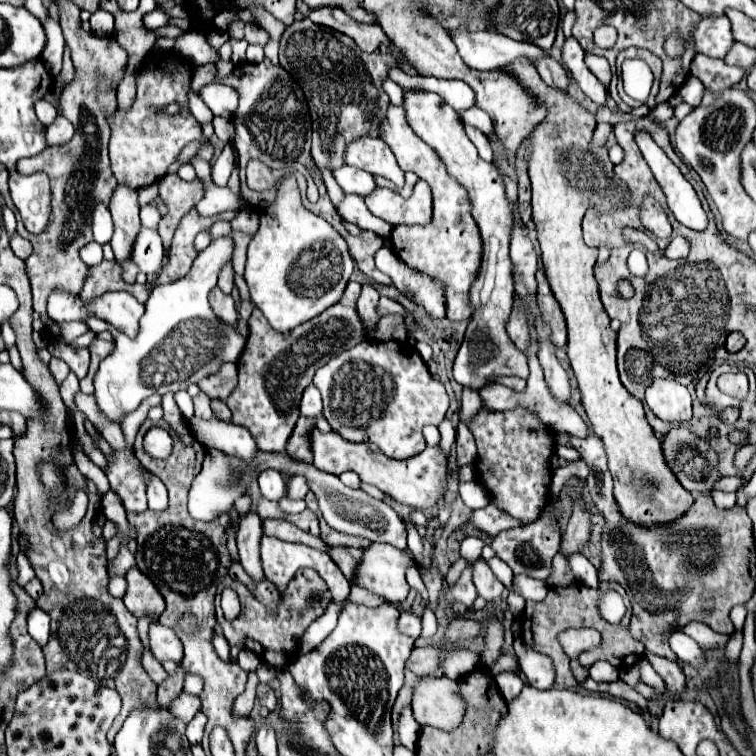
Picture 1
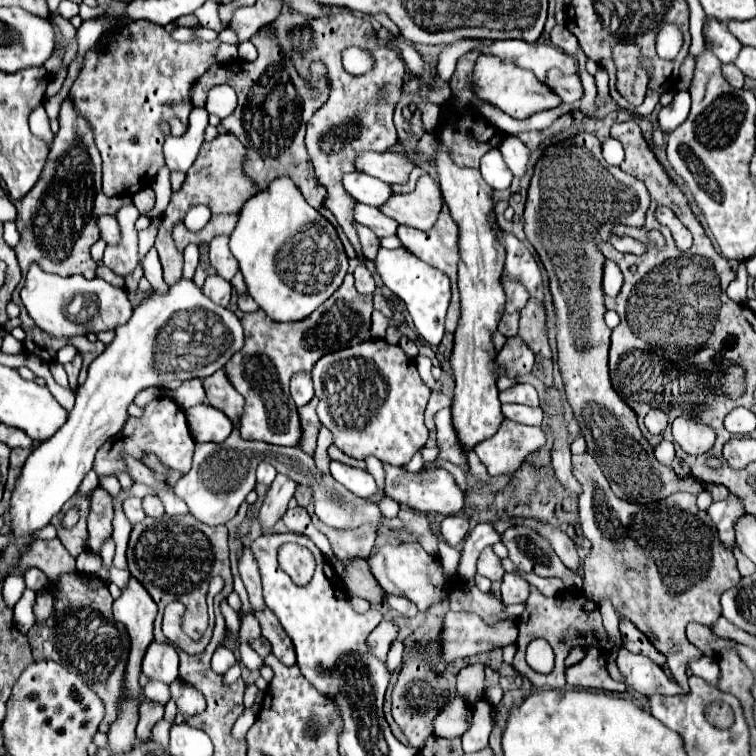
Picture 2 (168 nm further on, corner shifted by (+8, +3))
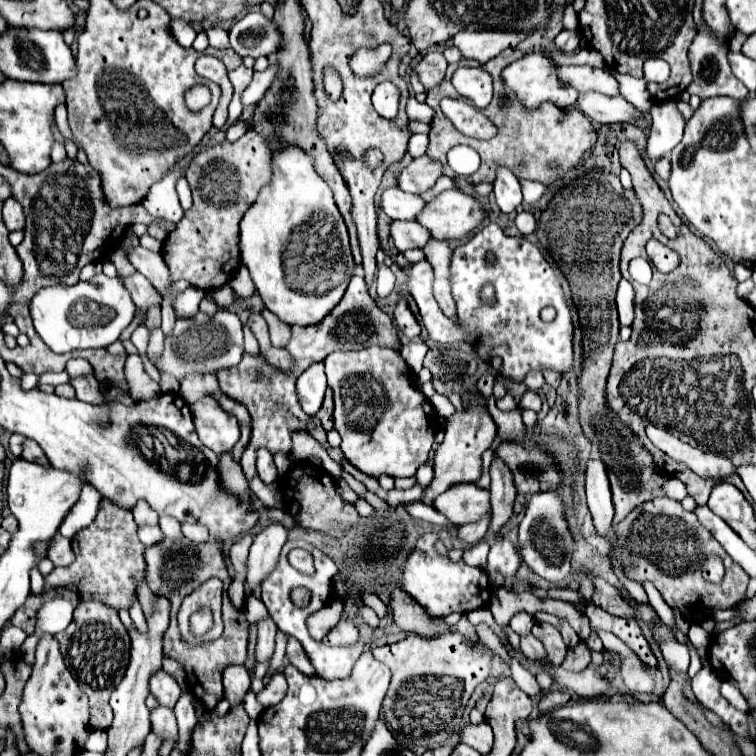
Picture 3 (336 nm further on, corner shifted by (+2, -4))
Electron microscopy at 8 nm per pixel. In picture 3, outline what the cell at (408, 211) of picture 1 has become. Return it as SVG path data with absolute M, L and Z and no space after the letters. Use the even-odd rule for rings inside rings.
M447 189L425 205L425 211L417 215L433 239L463 239L471 229L483 221L483 207L467 193L459 189Z

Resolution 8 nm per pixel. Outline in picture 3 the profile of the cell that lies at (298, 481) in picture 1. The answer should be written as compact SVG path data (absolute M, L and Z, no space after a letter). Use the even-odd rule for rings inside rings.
M273 523L265 531L261 531L249 551L249 571L247 571L247 583L245 593L251 595L253 587L263 581L265 575L269 575L279 559L281 547L287 541L287 531L283 525Z

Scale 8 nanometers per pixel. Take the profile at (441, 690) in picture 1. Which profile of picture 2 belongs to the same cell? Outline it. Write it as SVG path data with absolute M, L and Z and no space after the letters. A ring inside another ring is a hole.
M455 696L449 700L449 704L443 708L443 712L439 712L439 716L435 718L435 722L433 722L435 736L461 738L469 730L471 720L473 720L471 710L463 704L463 700L459 696Z

